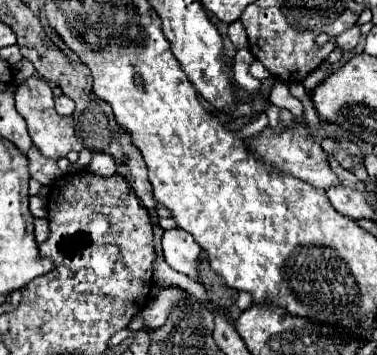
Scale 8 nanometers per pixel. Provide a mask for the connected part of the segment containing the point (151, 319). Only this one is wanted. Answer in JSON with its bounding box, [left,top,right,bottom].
[142,287,186,331]

